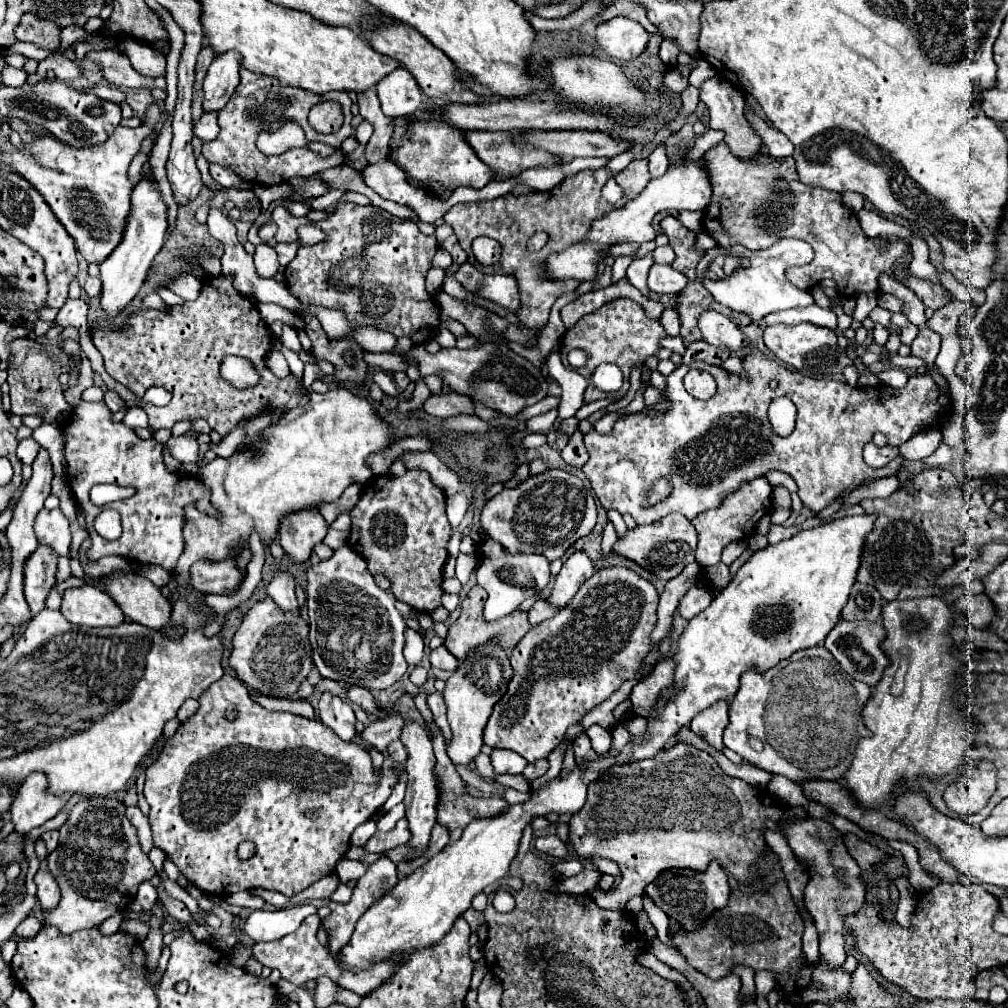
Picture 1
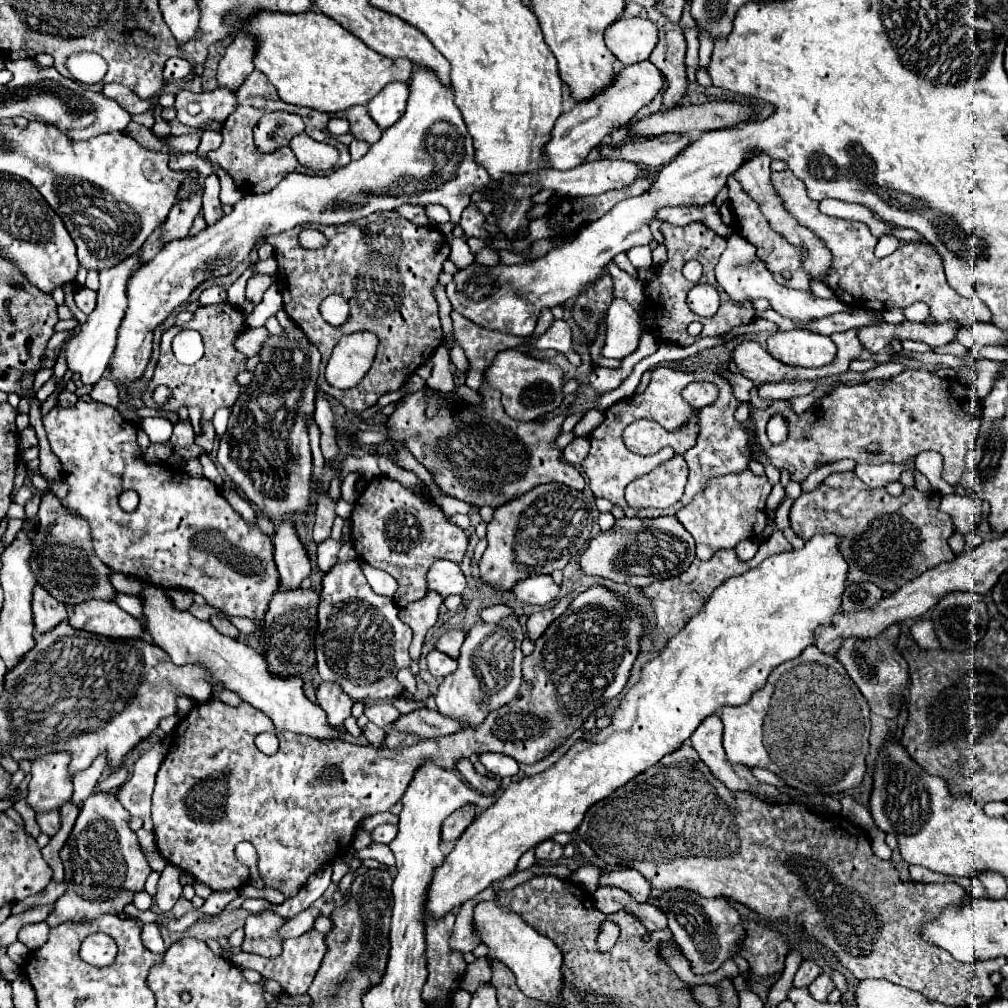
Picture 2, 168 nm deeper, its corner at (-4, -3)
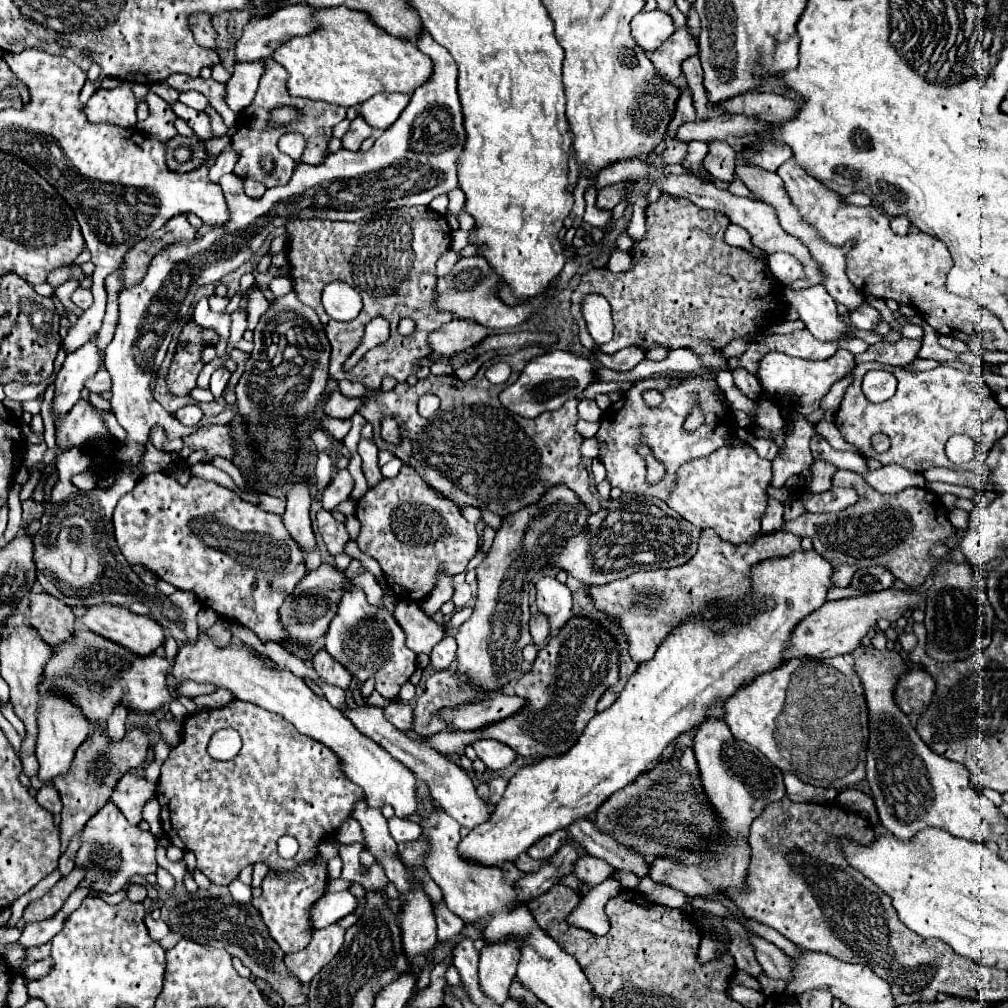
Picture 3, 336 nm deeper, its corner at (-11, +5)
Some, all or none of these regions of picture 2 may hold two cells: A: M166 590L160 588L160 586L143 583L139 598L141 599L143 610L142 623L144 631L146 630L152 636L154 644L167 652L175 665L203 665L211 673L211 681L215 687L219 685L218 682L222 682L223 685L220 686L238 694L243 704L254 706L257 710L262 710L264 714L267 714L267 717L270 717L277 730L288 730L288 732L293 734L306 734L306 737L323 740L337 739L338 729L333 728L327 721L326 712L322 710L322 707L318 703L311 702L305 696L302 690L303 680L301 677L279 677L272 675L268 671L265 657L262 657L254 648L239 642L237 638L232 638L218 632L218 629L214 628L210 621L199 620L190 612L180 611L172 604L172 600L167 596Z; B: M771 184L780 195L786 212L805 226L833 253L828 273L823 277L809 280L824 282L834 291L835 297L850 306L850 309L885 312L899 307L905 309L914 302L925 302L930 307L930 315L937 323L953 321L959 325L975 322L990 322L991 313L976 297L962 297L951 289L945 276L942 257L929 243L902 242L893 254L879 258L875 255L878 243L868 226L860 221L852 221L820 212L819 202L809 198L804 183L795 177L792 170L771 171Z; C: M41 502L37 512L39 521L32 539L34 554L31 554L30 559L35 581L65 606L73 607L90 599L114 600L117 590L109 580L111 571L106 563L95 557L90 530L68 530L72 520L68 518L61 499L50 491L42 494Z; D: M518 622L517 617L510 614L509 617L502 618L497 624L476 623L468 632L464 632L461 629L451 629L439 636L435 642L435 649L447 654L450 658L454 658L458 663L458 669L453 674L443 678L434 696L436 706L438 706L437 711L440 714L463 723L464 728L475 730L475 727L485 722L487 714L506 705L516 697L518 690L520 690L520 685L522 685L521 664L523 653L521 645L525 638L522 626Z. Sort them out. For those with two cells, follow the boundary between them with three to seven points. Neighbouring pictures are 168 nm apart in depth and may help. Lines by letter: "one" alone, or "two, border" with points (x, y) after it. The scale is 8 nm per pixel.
A: one
B: one
C: one
D: two, border (467, 632), (459, 647), (457, 659)

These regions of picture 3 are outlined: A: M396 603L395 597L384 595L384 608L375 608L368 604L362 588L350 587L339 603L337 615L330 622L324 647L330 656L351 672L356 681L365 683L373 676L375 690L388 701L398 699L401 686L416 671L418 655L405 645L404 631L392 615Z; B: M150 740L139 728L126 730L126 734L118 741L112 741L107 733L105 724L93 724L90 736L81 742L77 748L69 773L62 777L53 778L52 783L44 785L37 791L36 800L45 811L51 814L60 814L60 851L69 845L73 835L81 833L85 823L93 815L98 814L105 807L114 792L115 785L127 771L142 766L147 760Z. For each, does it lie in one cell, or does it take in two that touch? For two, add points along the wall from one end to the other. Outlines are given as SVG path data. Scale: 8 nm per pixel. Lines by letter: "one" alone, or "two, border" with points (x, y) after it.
A: one
B: two, border (52, 783), (60, 798), (60, 813)

